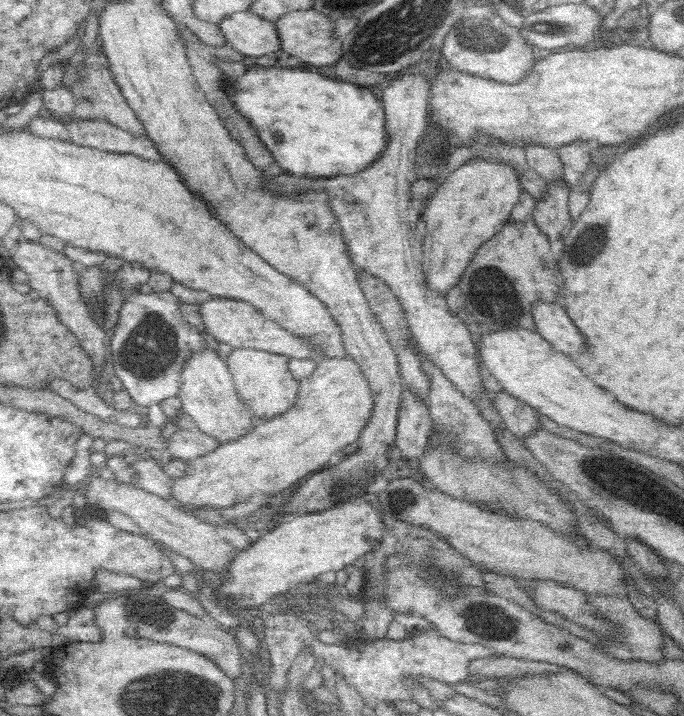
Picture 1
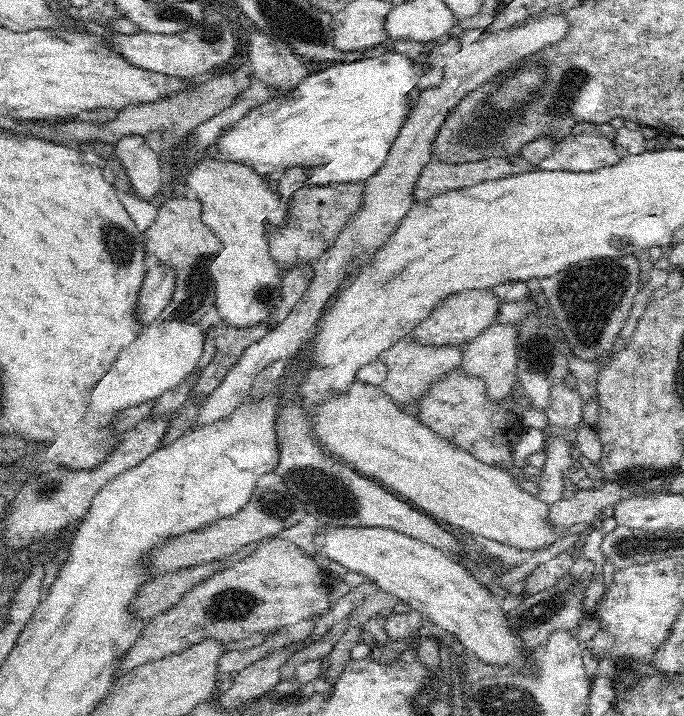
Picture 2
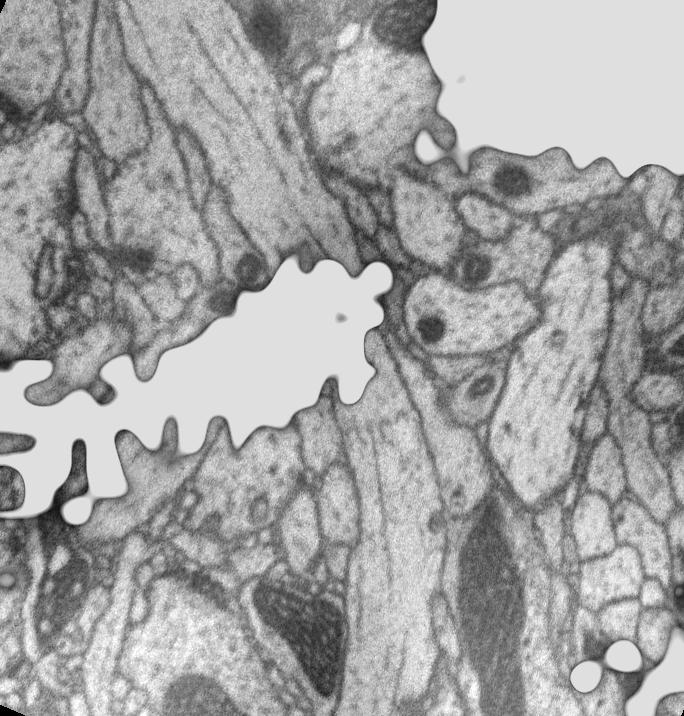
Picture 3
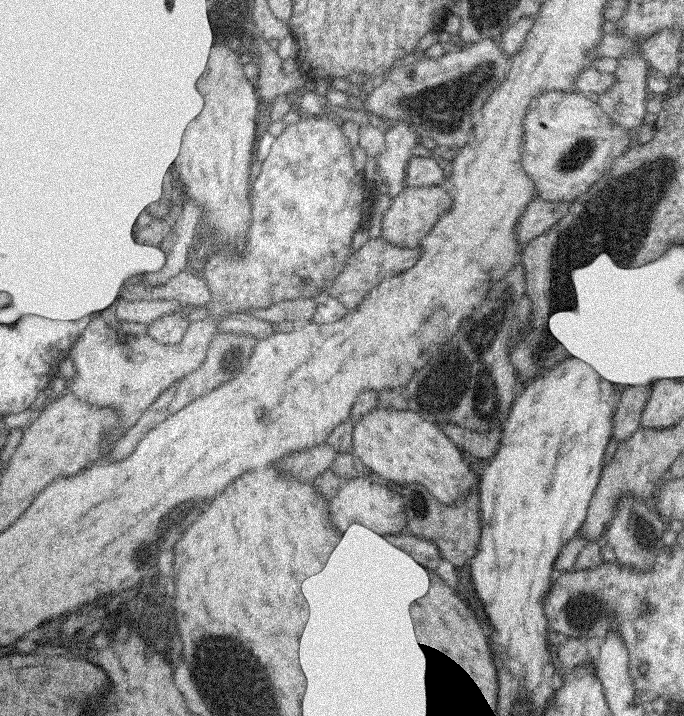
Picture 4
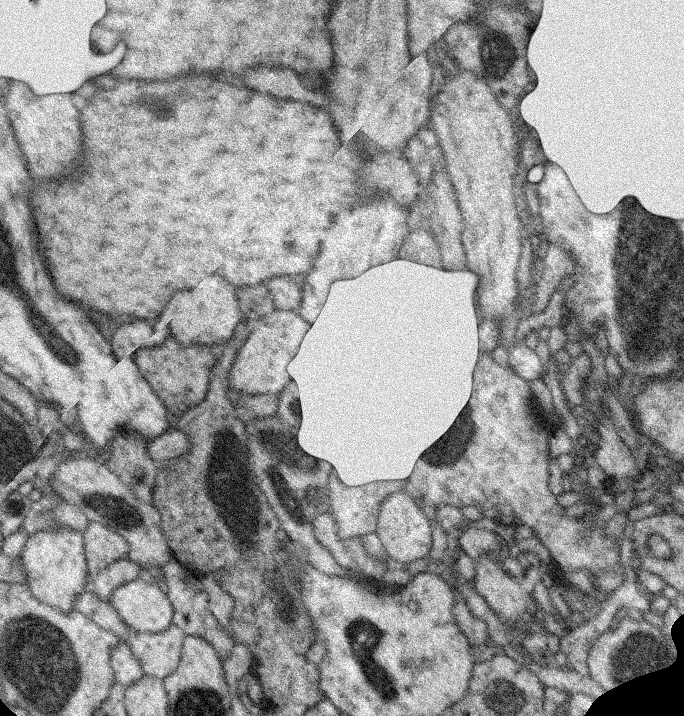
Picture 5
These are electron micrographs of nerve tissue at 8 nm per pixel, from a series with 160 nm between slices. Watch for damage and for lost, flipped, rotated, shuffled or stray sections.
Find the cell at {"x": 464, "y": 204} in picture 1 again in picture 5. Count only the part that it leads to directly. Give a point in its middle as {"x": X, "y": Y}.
{"x": 282, "y": 345}

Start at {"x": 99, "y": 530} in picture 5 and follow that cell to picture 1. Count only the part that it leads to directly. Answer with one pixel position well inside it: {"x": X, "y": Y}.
{"x": 311, "y": 36}

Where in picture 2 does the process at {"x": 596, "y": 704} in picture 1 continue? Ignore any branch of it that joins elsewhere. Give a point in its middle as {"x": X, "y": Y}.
{"x": 173, "y": 686}

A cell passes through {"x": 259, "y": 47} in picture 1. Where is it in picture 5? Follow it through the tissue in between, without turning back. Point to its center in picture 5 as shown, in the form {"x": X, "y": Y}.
{"x": 144, "y": 606}

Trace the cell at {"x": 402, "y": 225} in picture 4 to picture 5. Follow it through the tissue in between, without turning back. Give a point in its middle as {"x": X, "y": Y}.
{"x": 402, "y": 527}

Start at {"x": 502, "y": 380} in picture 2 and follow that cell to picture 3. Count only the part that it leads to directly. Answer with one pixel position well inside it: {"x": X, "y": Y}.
{"x": 302, "y": 539}

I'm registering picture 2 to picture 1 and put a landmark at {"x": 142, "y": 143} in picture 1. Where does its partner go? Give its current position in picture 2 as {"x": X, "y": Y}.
{"x": 534, "y": 159}

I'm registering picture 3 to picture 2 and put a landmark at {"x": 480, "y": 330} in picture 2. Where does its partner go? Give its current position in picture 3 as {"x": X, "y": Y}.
{"x": 321, "y": 499}

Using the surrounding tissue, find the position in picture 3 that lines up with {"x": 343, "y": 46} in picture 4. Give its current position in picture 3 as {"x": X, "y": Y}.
{"x": 193, "y": 631}

